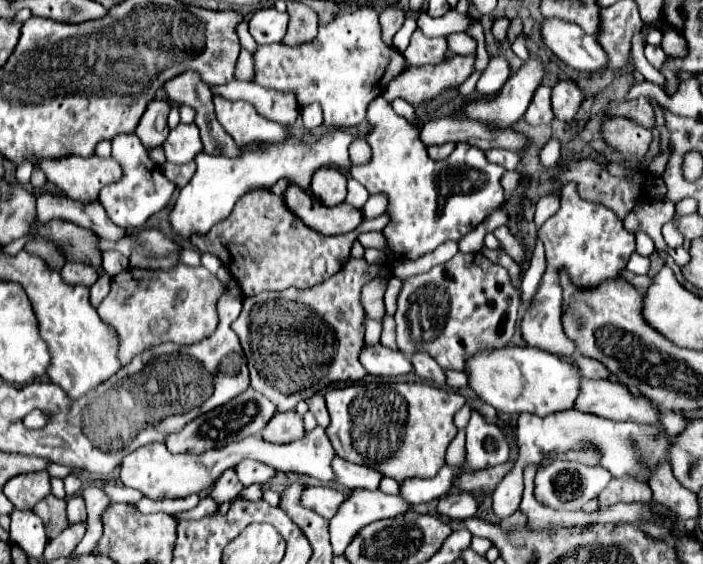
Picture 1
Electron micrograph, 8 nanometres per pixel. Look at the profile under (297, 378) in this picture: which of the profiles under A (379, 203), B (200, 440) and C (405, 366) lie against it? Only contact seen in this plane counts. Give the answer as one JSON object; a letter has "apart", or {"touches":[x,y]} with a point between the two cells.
{"A":"apart","B":{"touches":[264,395]},"C":{"touches":[361,362]}}

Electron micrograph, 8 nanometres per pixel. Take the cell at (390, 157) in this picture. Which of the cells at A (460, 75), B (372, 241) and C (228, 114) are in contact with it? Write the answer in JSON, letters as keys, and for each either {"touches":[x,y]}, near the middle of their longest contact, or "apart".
{"A":{"touches":[385,99]},"B":{"touches":[387,242]},"C":"apart"}

